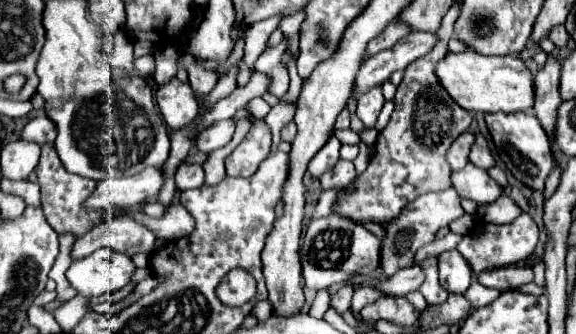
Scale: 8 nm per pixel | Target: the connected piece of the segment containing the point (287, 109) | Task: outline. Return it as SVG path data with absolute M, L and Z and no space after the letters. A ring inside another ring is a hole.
M278 102L266 116L268 126L272 128L272 138L274 138L274 148L280 142L280 130L284 124L292 122L296 114L296 102Z

